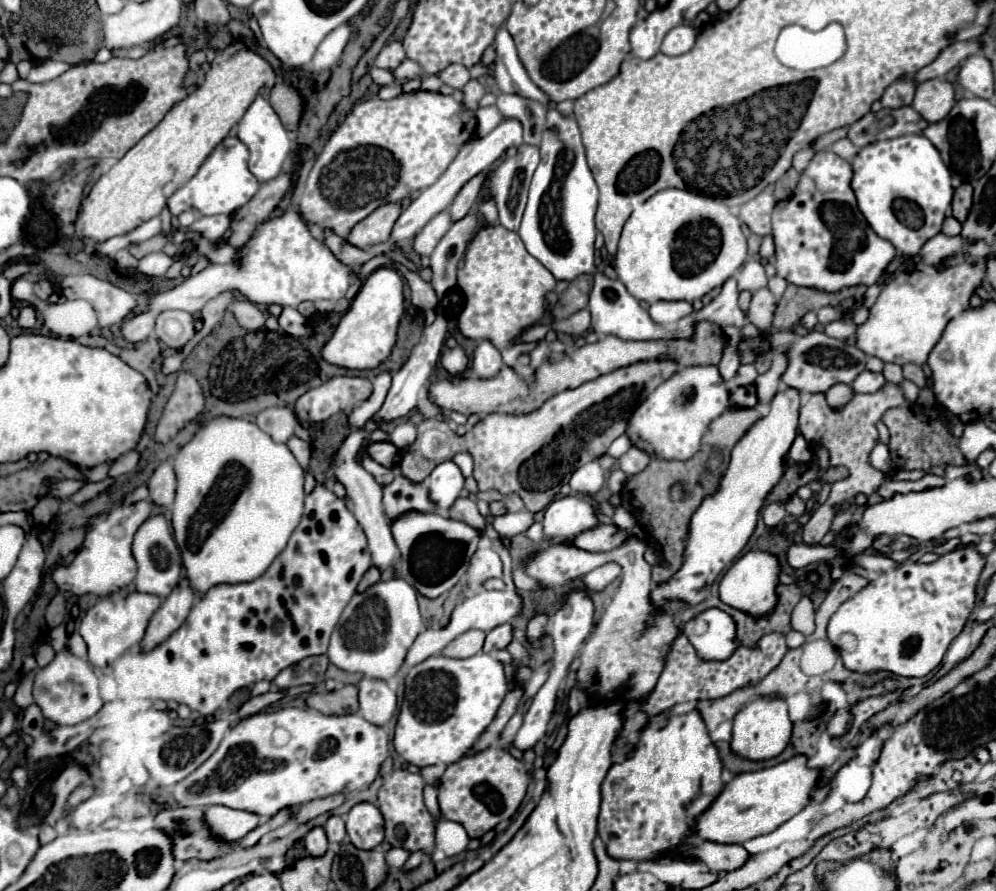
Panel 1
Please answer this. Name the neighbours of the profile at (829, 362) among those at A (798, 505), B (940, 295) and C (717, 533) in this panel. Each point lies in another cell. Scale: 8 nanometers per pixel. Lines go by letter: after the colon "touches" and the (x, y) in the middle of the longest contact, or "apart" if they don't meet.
A: apart
B: touches (862, 350)
C: touches (792, 387)

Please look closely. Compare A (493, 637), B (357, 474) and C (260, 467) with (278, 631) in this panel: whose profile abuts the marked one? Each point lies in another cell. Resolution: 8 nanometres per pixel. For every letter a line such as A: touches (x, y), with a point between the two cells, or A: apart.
A: apart
B: touches (364, 533)
C: touches (271, 561)

